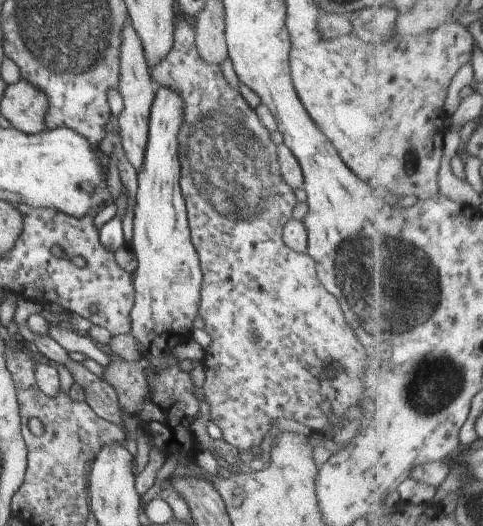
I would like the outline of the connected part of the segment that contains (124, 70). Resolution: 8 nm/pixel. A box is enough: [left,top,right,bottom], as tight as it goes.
[117,18,155,171]

